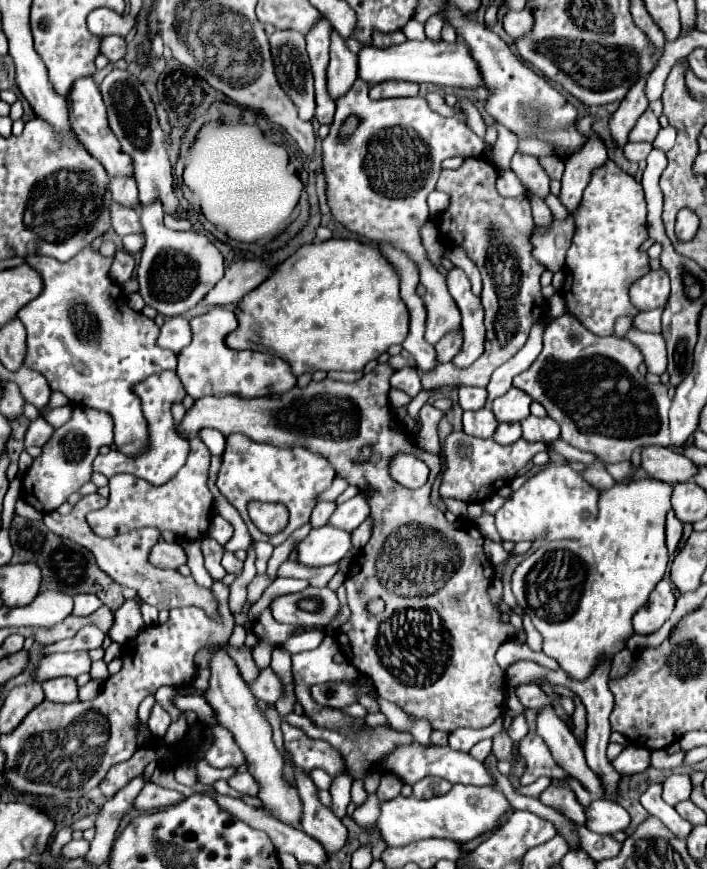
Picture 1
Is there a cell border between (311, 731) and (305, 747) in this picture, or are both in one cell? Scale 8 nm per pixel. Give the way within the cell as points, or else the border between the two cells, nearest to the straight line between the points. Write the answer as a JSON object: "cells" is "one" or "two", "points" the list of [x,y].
{"cells":"two","points":[[282,722],[287,721],[293,726],[301,728],[309,738],[324,740],[331,744],[343,757],[347,770]]}

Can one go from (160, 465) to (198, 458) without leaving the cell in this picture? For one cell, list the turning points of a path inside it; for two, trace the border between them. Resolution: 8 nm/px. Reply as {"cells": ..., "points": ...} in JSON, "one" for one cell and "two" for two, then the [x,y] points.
{"cells":"two","points":[[122,474],[127,473],[137,476],[137,478],[142,478],[155,486],[166,484],[177,475],[177,472],[187,461],[190,452],[188,438]]}

